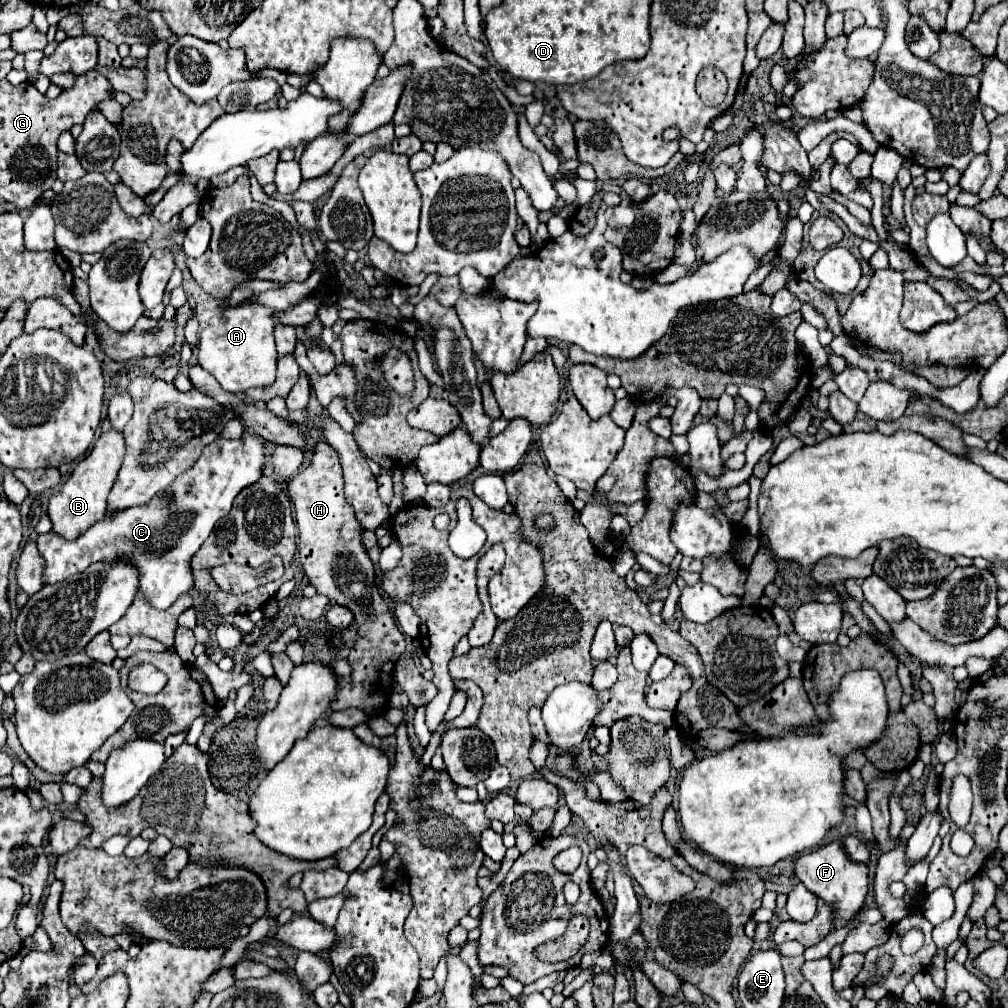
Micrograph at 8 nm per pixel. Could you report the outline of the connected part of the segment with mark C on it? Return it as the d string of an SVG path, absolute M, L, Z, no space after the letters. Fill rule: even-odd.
M245 431L241 439L235 441L219 437L203 449L191 469L183 471L171 487L159 491L149 503L111 511L73 541L67 541L53 531L39 535L37 549L45 559L43 583L59 583L85 571L93 563L113 563L125 557L137 567L139 593L149 605L155 609L169 609L179 595L191 591L191 559L215 527L217 519L231 511L233 499L241 489L261 479L265 455L265 441L253 431Z

